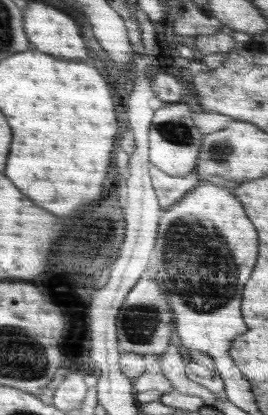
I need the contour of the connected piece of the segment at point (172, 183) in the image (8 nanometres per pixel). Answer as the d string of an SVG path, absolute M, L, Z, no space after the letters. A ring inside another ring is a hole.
M149 162L149 174L160 208L162 209L178 202L201 182L198 180L198 174L195 171L192 171L185 177L172 176L166 174L166 172L162 173L162 170L154 166L152 162Z

